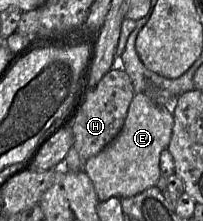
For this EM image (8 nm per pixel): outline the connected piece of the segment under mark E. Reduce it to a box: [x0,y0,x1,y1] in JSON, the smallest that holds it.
[83,92,173,201]

